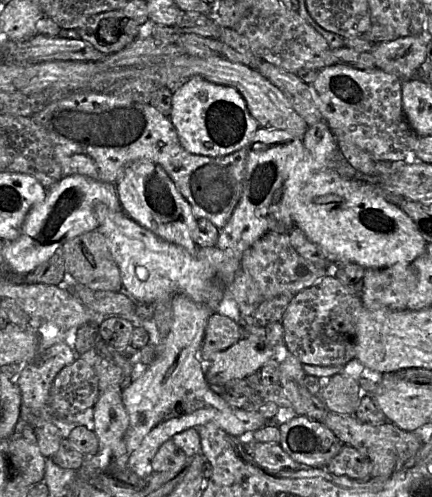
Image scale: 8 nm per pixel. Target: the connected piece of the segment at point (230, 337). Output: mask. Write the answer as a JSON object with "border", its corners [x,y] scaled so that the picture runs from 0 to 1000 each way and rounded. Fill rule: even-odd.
{"border":[[[493,630],[477,650],[465,694],[470,730],[481,732],[500,710],[530,700],[558,678],[560,670],[544,646],[509,630]]]}

